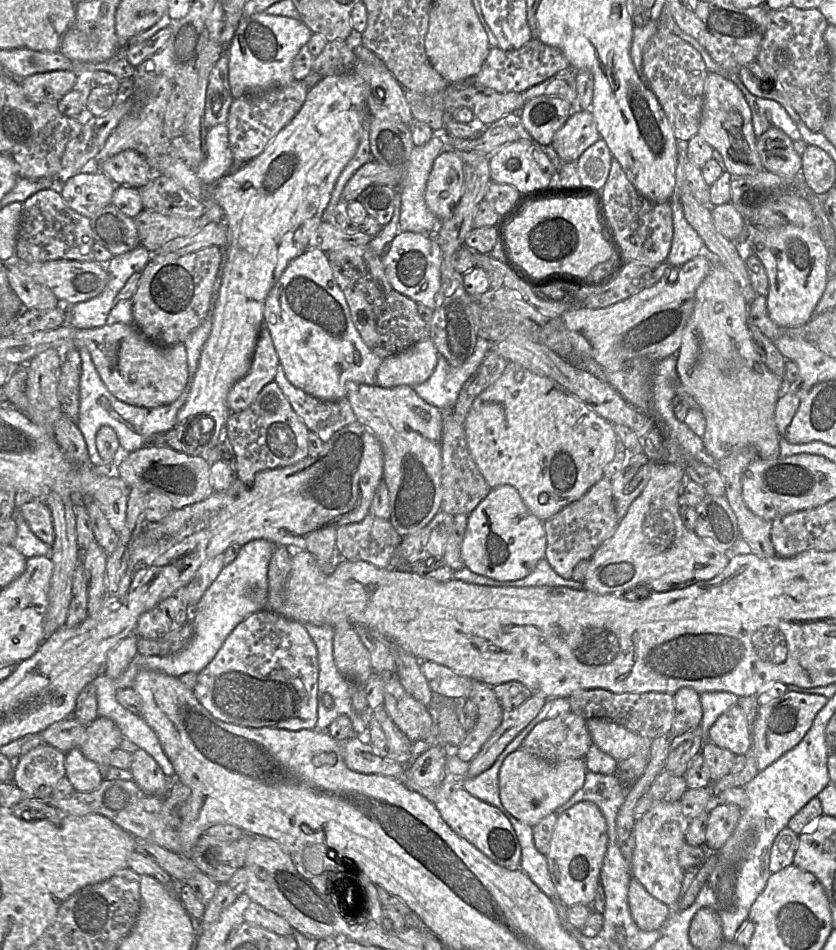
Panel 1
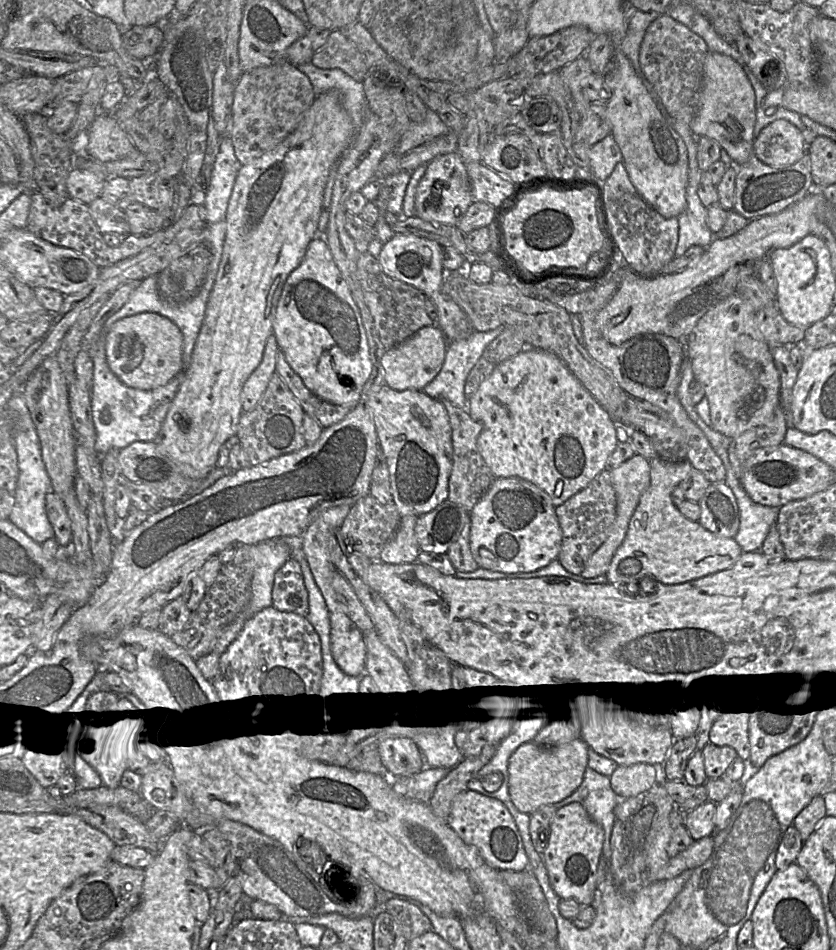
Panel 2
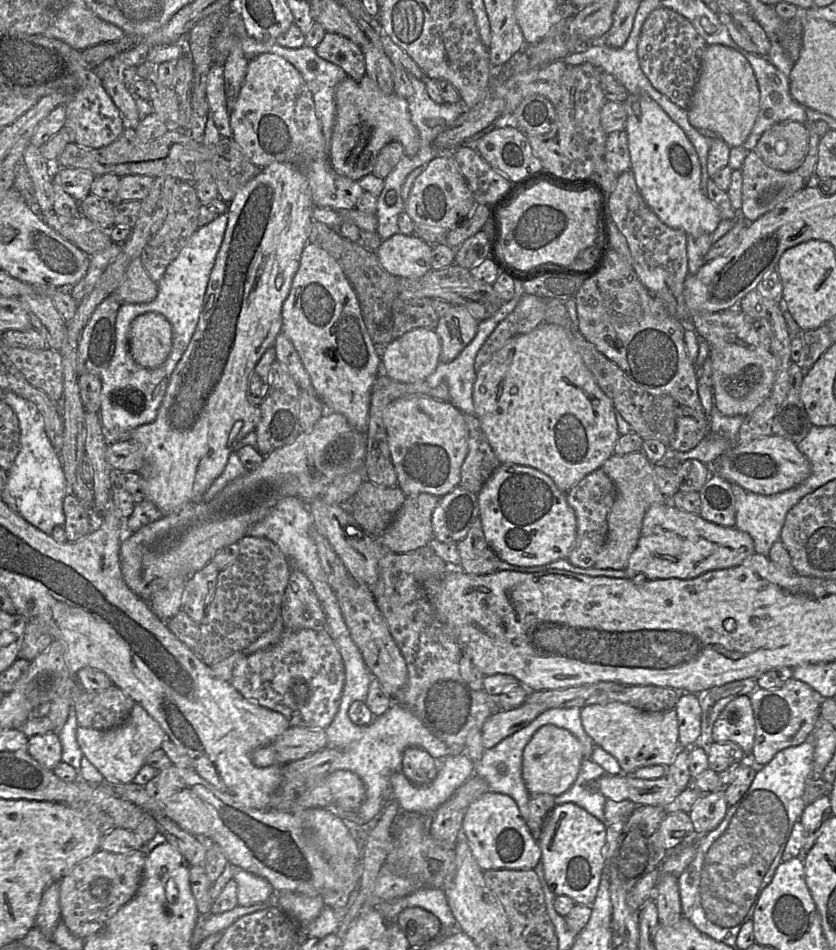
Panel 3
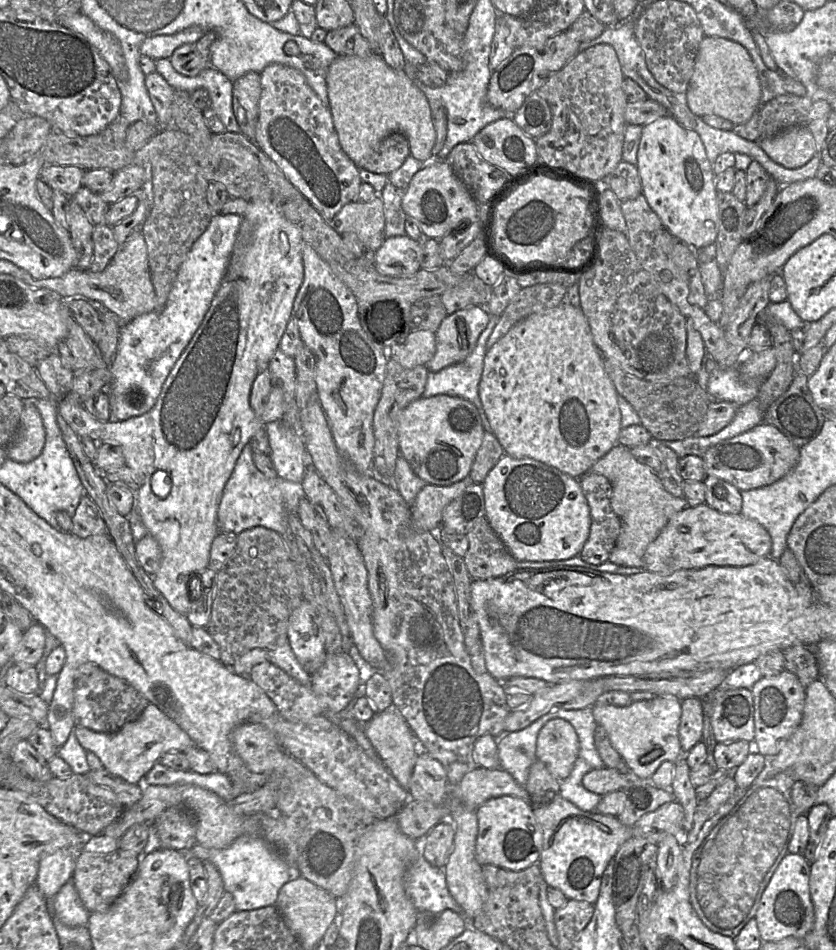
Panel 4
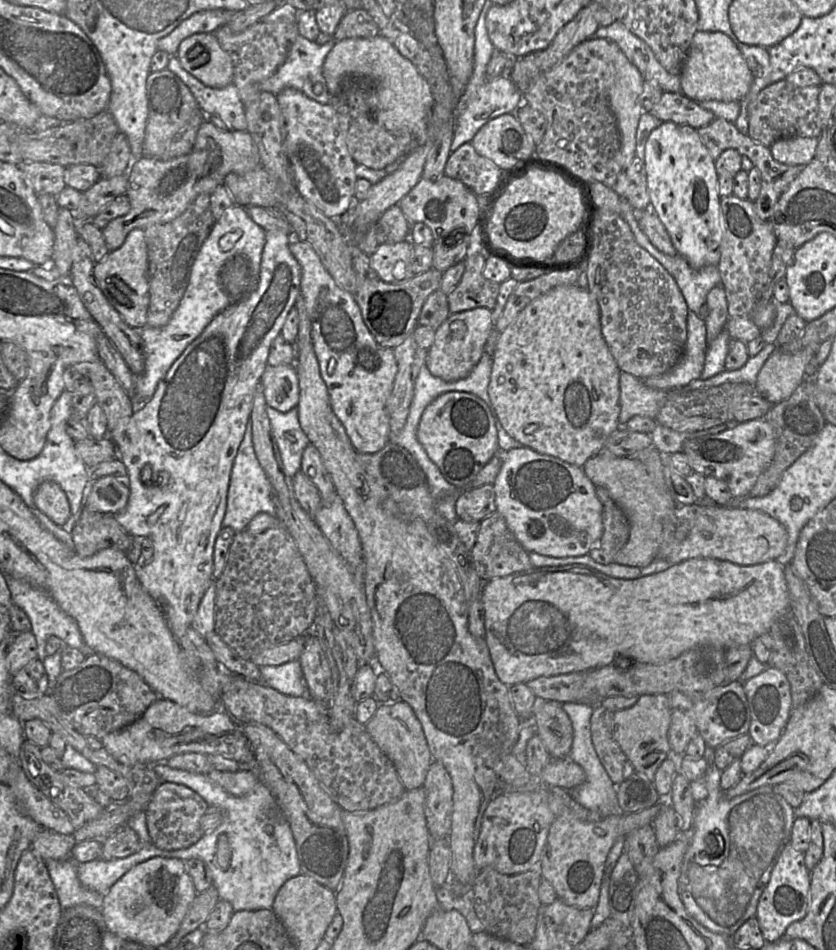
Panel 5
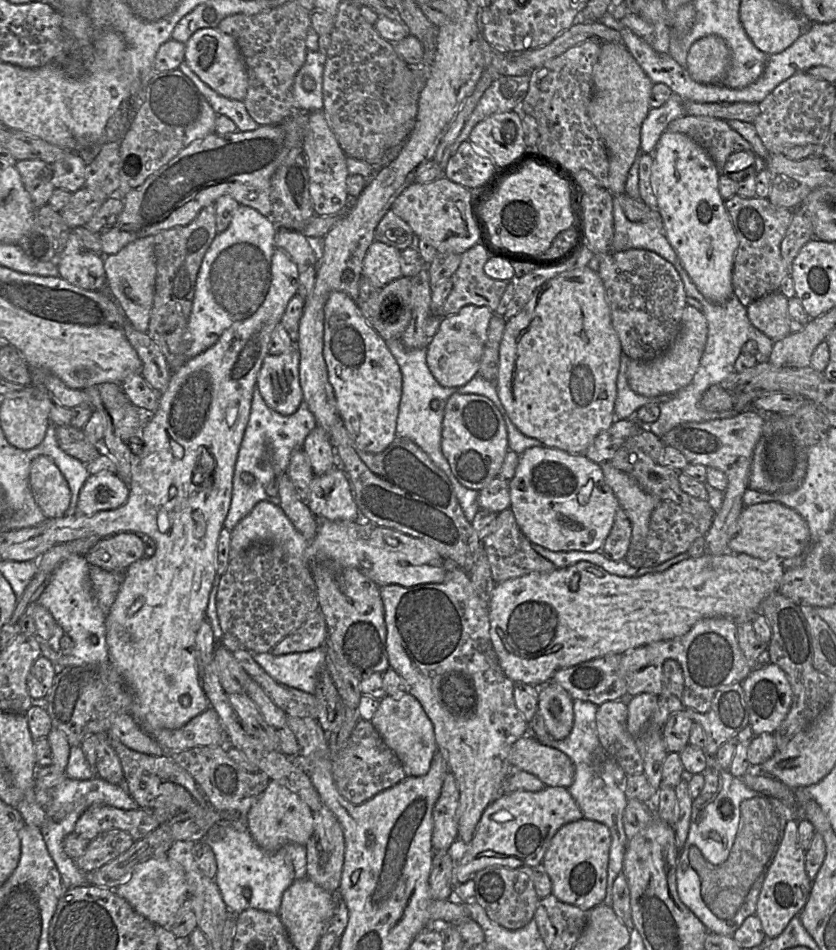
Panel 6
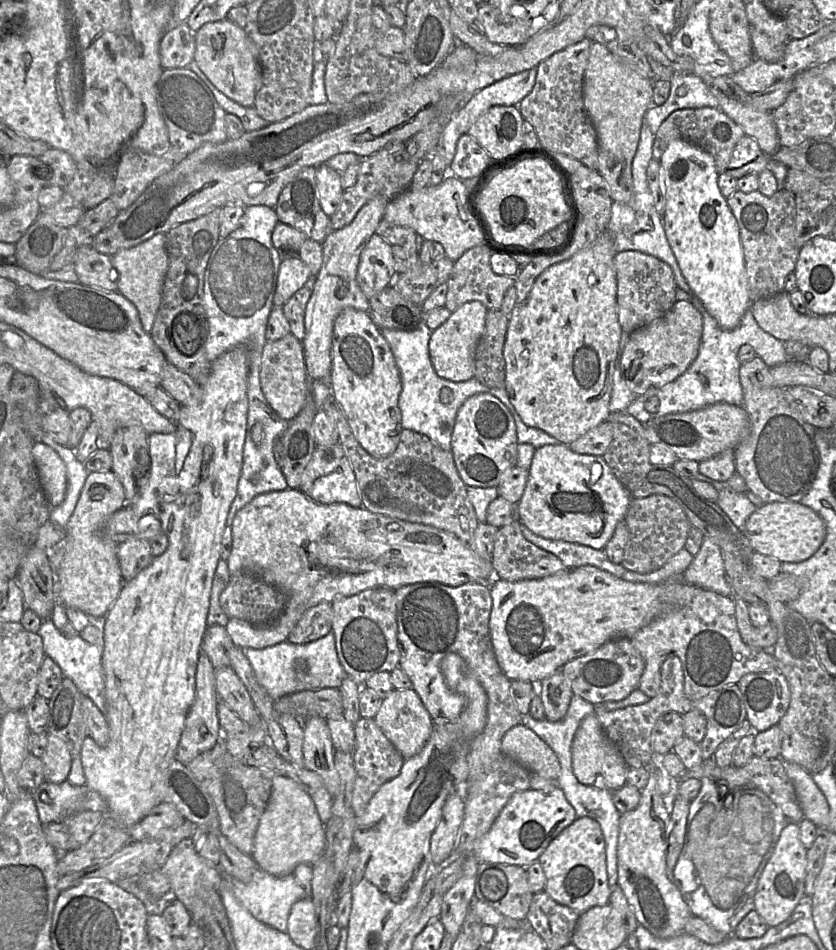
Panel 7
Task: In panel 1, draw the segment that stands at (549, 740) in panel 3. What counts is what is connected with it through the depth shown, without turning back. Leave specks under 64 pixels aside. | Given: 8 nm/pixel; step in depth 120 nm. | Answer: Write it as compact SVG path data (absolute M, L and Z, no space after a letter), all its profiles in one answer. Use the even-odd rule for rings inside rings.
M518 748L506 756L500 767L499 798L512 816L533 827L583 786L586 771L585 758L551 764Z

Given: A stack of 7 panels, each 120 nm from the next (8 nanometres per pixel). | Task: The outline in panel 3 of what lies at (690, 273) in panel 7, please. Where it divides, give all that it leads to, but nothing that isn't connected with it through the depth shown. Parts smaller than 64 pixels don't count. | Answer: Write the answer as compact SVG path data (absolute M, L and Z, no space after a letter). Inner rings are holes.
M629 94L624 101L627 113L625 131L637 188L648 207L667 226L683 230L687 235L712 234L721 218L717 208L701 189L700 164L696 151L681 127L646 94Z

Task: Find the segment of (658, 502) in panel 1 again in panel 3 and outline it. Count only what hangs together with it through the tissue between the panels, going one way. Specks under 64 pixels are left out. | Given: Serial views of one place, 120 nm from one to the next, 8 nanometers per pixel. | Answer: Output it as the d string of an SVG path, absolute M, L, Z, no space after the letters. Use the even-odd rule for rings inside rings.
M667 501L646 511L637 547L625 568L626 578L645 574L650 580L693 579L708 571L739 566L755 553L754 541L747 532L709 522Z

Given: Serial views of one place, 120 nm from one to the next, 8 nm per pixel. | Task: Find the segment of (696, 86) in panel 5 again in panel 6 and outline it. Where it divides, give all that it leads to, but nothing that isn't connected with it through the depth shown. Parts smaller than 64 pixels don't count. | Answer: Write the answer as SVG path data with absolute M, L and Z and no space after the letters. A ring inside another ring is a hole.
M708 35L691 45L685 69L697 83L724 84L729 62L730 51L725 41Z

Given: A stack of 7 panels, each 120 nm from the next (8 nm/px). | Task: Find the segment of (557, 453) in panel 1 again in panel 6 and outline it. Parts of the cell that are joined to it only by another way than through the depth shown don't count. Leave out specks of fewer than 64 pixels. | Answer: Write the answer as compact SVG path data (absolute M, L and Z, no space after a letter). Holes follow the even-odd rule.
M585 266L565 271L545 282L534 291L522 310L507 320L494 384L508 417L523 435L539 440L543 446L583 454L594 438L615 420L621 353L603 282L597 271Z

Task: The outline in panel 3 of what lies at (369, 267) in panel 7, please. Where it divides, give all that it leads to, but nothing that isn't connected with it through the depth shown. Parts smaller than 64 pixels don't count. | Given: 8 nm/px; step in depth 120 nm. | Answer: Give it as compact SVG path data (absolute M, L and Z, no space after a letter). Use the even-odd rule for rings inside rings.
M397 233L377 250L381 266L390 274L419 278L431 270L433 246L414 234Z

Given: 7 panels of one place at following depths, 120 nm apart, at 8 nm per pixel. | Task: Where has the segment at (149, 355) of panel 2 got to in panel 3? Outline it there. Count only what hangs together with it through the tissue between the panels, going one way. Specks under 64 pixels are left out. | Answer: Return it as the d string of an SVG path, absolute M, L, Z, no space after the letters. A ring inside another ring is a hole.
M159 313L142 314L130 326L128 344L137 364L150 369L157 368L171 351L172 326Z

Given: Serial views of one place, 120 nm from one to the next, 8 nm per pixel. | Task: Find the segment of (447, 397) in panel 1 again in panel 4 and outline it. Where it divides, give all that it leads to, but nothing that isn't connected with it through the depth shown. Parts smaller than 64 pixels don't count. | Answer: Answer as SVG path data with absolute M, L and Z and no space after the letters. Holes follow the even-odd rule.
M490 315L486 328L482 331L474 349L464 361L438 372L429 371L422 394L422 397L425 398L448 395L470 401L478 409L484 430L490 433L492 433L492 429L479 398L478 387L483 371L484 357L488 351L486 343L499 317Z

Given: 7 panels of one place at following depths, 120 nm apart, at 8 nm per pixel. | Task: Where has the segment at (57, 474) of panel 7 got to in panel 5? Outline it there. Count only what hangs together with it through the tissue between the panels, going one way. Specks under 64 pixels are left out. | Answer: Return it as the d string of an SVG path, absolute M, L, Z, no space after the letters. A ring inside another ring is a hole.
M53 481L42 482L34 494L39 510L61 527L70 525L70 504L65 492Z

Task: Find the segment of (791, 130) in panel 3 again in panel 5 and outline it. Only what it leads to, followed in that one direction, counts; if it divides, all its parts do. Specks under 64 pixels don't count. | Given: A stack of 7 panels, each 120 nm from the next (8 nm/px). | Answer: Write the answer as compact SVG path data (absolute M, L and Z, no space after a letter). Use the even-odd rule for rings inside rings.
M787 137L774 142L770 147L773 158L786 165L807 165L816 154L818 138Z

